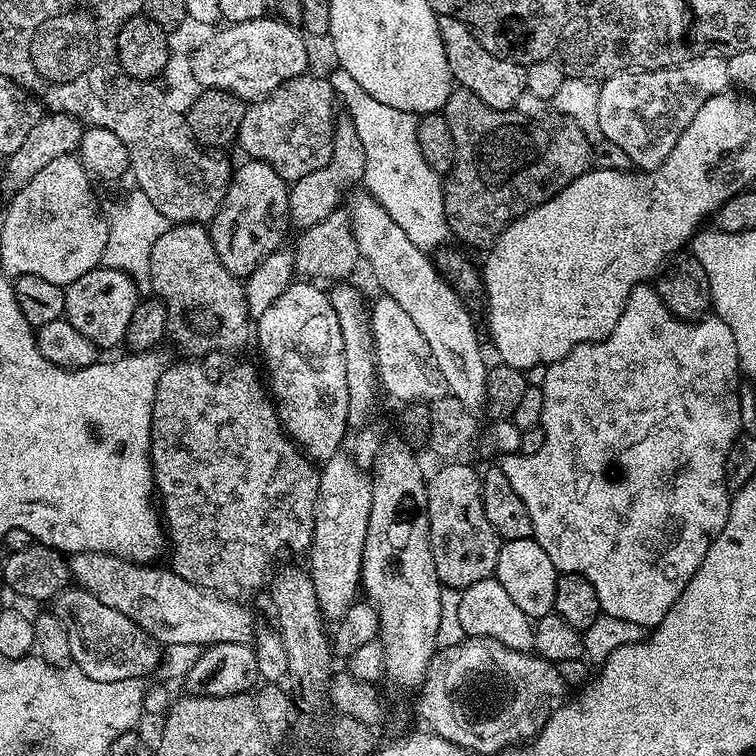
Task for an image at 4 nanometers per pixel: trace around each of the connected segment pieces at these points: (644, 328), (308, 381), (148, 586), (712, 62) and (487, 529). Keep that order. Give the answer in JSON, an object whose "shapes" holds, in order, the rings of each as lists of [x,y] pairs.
{"shapes":[[[[645,282],[630,290],[630,298],[618,318],[618,326],[605,340],[591,340],[589,344],[576,344],[558,362],[547,365],[544,390],[544,405],[540,427],[544,429],[542,450],[533,456],[508,454],[499,461],[498,467],[506,474],[507,481],[514,488],[514,494],[522,498],[526,510],[530,510],[532,523],[532,539],[546,550],[550,562],[554,562],[557,573],[578,574],[594,586],[598,593],[600,611],[603,615],[622,619],[623,622],[637,623],[638,626],[651,630],[666,618],[670,606],[678,602],[682,590],[694,578],[698,566],[702,566],[702,558],[706,558],[706,550],[714,542],[714,538],[726,526],[730,493],[726,486],[724,467],[726,454],[730,446],[734,446],[736,437],[741,435],[739,420],[739,390],[742,385],[740,359],[738,358],[738,342],[734,342],[734,334],[726,322],[722,322],[715,314],[709,314],[698,320],[679,320],[662,302],[655,287]]],[[[312,282],[292,283],[290,287],[277,298],[274,302],[274,306],[270,306],[270,310],[266,310],[266,314],[259,316],[254,324],[254,340],[260,343],[260,352],[264,355],[265,366],[268,367],[266,380],[270,385],[271,395],[274,397],[276,414],[280,417],[281,424],[284,425],[284,431],[316,462],[323,462],[329,460],[331,456],[337,455],[337,453],[341,451],[340,443],[343,442],[344,435],[347,434],[348,436],[350,432],[348,427],[348,399],[346,398],[346,358],[342,358],[342,329],[338,327],[338,314],[334,314],[334,306],[330,306],[328,292],[320,288],[323,287],[317,286]]],[[[78,552],[68,560],[71,579],[79,587],[94,594],[98,602],[126,614],[137,628],[161,645],[207,646],[222,642],[252,644],[255,641],[258,625],[243,603],[192,584],[167,567],[156,567],[133,564],[131,560],[105,552]]],[[[720,54],[699,56],[690,62],[669,68],[621,70],[600,84],[598,126],[602,126],[603,139],[609,140],[632,163],[629,165],[640,170],[651,170],[662,166],[662,162],[670,158],[670,150],[678,146],[678,138],[682,138],[682,130],[686,130],[686,126],[694,122],[694,114],[698,114],[698,110],[702,110],[702,106],[706,106],[710,98],[729,91],[731,84],[728,61]]],[[[448,462],[440,467],[444,468],[433,476],[431,473],[426,484],[430,546],[441,585],[463,590],[495,573],[502,541],[482,506],[481,473],[476,473],[468,462]]]]}

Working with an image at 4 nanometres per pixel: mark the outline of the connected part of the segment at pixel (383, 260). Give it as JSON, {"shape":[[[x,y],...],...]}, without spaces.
{"shape":[[[367,190],[353,191],[351,196],[352,201],[346,204],[348,219],[352,222],[363,263],[368,263],[373,278],[380,283],[379,291],[394,298],[394,302],[410,314],[422,338],[426,338],[426,346],[430,346],[430,354],[434,354],[434,362],[438,370],[442,370],[442,378],[446,378],[448,395],[458,398],[467,408],[479,409],[482,404],[480,340],[476,337],[476,324],[467,306],[460,301],[463,300],[461,293],[441,275],[433,257],[406,238],[398,222],[382,210]]]}

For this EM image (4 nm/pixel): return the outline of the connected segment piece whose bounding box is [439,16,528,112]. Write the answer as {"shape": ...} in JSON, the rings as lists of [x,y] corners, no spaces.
{"shape":[[[449,16],[439,17],[442,46],[446,46],[446,62],[450,62],[452,79],[461,88],[466,88],[478,94],[482,102],[494,106],[494,110],[511,112],[517,107],[520,99],[525,99],[528,87],[526,86],[527,67],[515,64],[512,60],[498,58],[474,38],[474,34],[458,18]]]}

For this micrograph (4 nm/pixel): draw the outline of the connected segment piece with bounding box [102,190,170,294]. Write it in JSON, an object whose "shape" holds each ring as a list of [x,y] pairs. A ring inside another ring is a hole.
{"shape":[[[139,190],[132,193],[113,210],[112,216],[107,217],[108,237],[106,250],[102,261],[103,267],[122,270],[134,282],[137,293],[148,294],[152,292],[150,282],[150,250],[154,250],[154,242],[166,234],[170,222],[162,210],[154,207],[154,202],[146,198],[146,194]]]}

